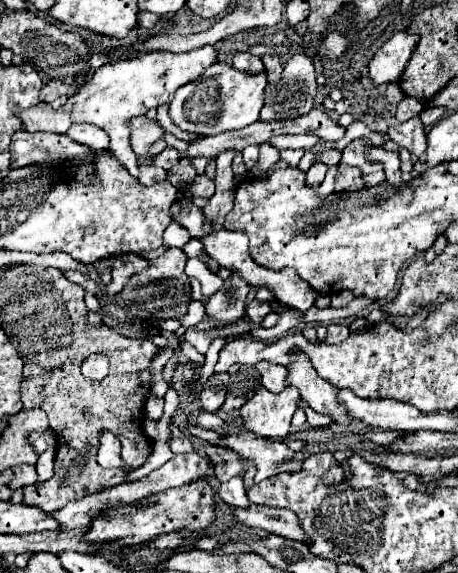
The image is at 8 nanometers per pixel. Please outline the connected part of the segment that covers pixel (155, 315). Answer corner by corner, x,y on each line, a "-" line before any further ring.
167,249
151,267
139,275
133,275
119,295
119,305
127,307
133,317
139,319
179,319
187,313
191,303
191,285
185,275
187,255
183,249

